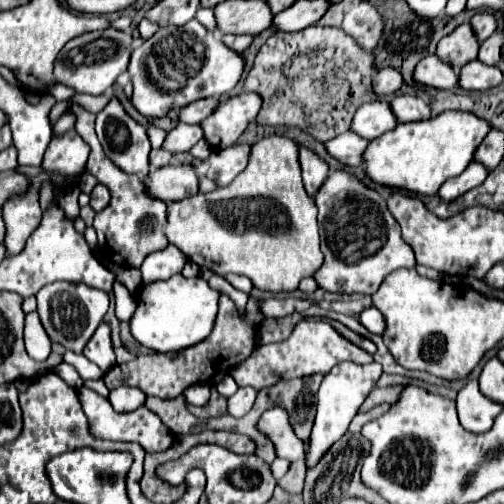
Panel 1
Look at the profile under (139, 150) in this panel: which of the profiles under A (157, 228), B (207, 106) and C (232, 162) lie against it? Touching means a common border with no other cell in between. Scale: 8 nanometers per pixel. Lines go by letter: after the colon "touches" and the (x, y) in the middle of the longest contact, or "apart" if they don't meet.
A: touches (107, 156)
B: apart
C: apart

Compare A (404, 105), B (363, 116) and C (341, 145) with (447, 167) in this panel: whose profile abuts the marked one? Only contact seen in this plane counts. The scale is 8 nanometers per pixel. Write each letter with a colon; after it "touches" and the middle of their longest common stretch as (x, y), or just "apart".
A: touches (415, 121)
B: touches (384, 133)
C: touches (362, 152)

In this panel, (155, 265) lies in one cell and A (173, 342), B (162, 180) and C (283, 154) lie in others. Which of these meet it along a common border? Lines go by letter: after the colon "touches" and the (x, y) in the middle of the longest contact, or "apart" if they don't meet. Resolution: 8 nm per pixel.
A: touches (159, 280)
B: apart
C: touches (179, 249)

